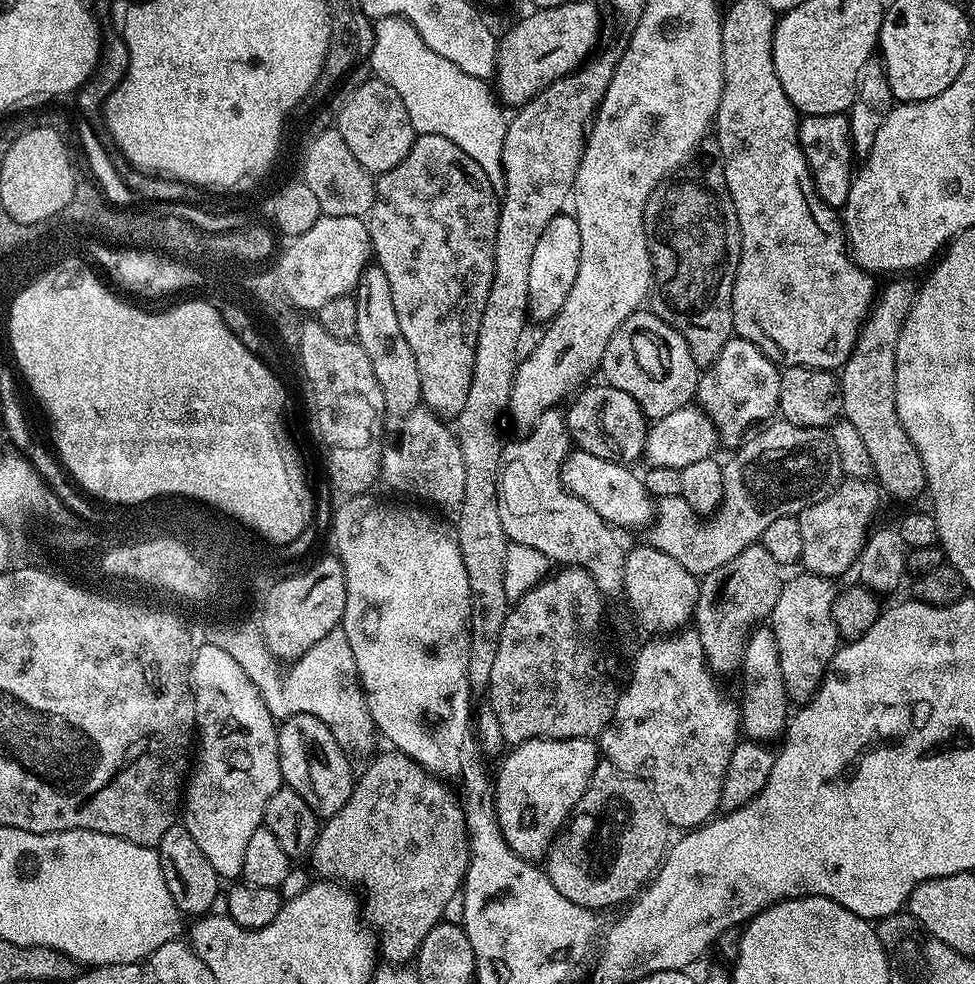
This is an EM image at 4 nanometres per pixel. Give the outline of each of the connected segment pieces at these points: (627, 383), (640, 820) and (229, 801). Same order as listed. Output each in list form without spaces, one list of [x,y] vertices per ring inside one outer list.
[[[641,310],[626,318],[610,338],[602,365],[603,379],[618,390],[626,390],[649,421],[666,418],[673,410],[682,410],[696,398],[701,369],[690,354],[690,346],[651,310]]]
[[[597,763],[582,798],[578,798],[574,810],[548,848],[548,877],[550,882],[554,882],[554,890],[558,890],[558,894],[570,898],[570,902],[578,902],[578,906],[583,908],[605,910],[604,908],[612,908],[615,904],[623,905],[647,885],[660,867],[670,844],[668,832],[670,833],[670,825],[665,820],[654,794],[643,780],[618,770],[618,766],[613,764]]]
[[[203,642],[203,644],[197,643],[195,645],[192,653],[192,693],[194,694],[194,706],[196,707],[195,735],[198,737],[198,748],[200,744],[200,761],[197,764],[195,761],[194,771],[187,781],[186,791],[182,797],[182,823],[186,830],[190,830],[194,842],[198,842],[202,854],[206,854],[210,866],[214,866],[216,875],[220,877],[221,881],[232,882],[242,873],[242,862],[246,858],[246,846],[250,842],[250,837],[253,836],[254,830],[258,830],[264,823],[266,802],[270,802],[274,790],[278,790],[282,786],[280,763],[278,762],[278,738],[276,737],[278,724],[270,714],[258,686],[254,686],[254,682],[250,682],[250,678],[246,678],[245,671],[237,662],[234,662],[234,659],[230,658],[230,655],[226,654],[221,647],[212,643]]]

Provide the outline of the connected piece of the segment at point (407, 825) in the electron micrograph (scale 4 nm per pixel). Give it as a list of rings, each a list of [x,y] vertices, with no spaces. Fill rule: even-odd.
[[[387,751],[371,757],[364,773],[355,777],[346,806],[319,825],[310,861],[317,877],[348,886],[360,884],[362,912],[376,933],[379,955],[389,965],[404,966],[415,961],[422,938],[444,920],[446,902],[461,891],[468,869],[468,827],[463,803],[439,775],[427,772],[406,754]]]

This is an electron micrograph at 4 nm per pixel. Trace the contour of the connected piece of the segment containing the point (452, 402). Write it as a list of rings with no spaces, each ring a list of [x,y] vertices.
[[[438,134],[417,135],[410,146],[410,154],[406,154],[406,158],[402,158],[402,162],[394,166],[394,170],[379,173],[375,181],[374,206],[366,217],[372,243],[372,256],[382,272],[386,274],[386,282],[390,282],[390,294],[394,298],[398,326],[402,326],[402,334],[406,334],[406,342],[410,342],[410,350],[414,350],[414,362],[418,362],[421,401],[438,416],[455,418],[462,410],[462,406],[466,406],[466,397],[470,394],[470,378],[474,378],[474,350],[478,342],[478,322],[482,322],[482,314],[488,305],[490,282],[494,282],[494,242],[498,234],[501,197],[494,190],[490,178],[486,178],[482,166],[478,166],[478,162],[474,162],[474,158],[466,154],[466,150],[454,146],[450,138],[442,138]]]

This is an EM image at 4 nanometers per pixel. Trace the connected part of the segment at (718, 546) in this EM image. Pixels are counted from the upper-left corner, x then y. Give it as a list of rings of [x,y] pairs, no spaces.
[[[776,418],[756,431],[731,453],[732,461],[724,464],[722,502],[711,516],[699,516],[684,496],[671,496],[655,501],[654,523],[647,529],[647,543],[670,555],[697,578],[709,576],[711,572],[718,570],[718,566],[726,566],[726,562],[738,558],[742,550],[759,541],[770,522],[787,516],[799,517],[800,513],[814,506],[814,502],[822,502],[822,498],[829,496],[840,485],[844,476],[838,450],[825,429],[794,426],[783,418]]]

